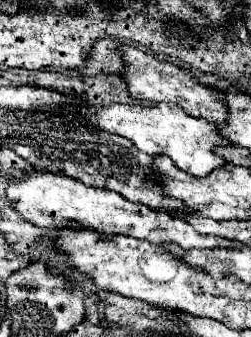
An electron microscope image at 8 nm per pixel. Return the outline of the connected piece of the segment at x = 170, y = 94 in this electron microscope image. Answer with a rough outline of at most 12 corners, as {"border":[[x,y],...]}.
{"border":[[122,47],[124,79],[140,101],[176,103],[212,123],[228,119],[216,89],[188,71]]}

